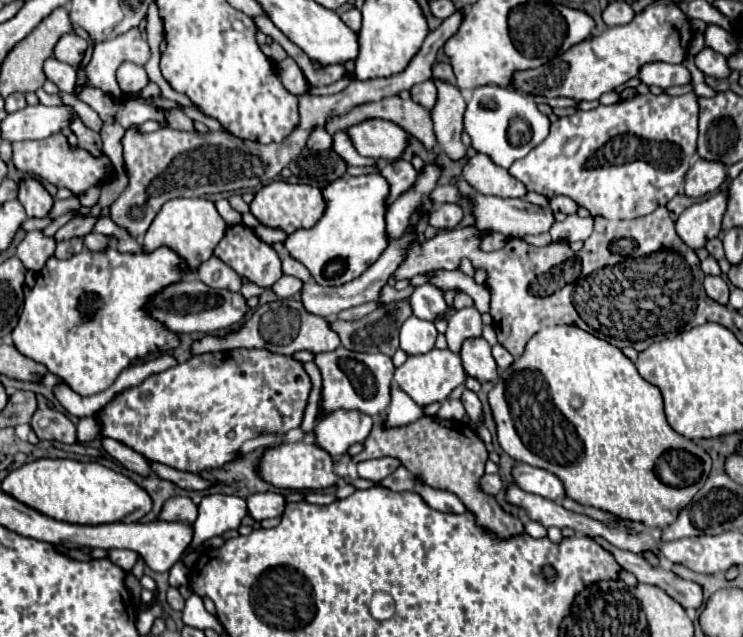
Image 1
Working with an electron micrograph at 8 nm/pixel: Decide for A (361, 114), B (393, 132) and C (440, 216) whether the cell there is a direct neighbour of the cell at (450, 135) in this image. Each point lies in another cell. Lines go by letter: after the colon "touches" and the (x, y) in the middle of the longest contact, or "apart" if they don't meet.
A: touches (434, 131)
B: apart
C: apart

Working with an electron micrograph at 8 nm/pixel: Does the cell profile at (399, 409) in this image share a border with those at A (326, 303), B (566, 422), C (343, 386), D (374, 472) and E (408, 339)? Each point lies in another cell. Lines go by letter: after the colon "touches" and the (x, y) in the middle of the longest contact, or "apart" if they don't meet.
A: apart
B: apart
C: touches (390, 398)
D: apart
E: apart

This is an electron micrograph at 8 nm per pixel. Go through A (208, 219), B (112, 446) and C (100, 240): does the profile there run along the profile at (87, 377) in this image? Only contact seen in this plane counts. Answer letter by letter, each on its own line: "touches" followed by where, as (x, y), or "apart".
A: touches (172, 251)
B: apart
C: touches (97, 251)

